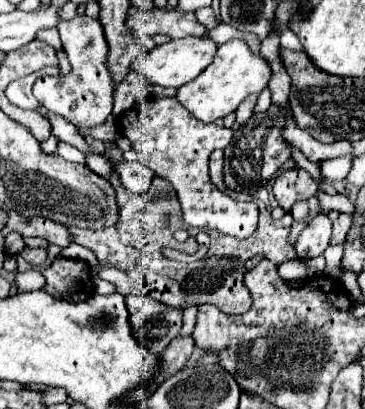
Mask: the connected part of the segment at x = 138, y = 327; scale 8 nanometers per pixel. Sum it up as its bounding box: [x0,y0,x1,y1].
[126,295,182,351]

